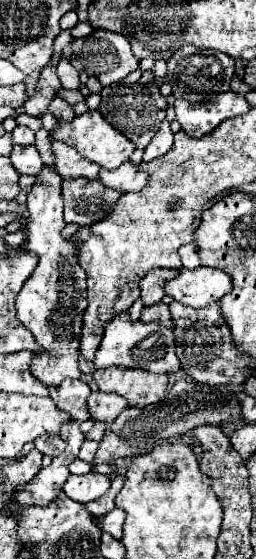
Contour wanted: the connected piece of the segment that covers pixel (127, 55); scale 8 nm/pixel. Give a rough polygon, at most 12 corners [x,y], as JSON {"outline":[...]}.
{"outline":[[96,29],[74,39],[72,65],[102,87],[140,63],[130,41]]}

